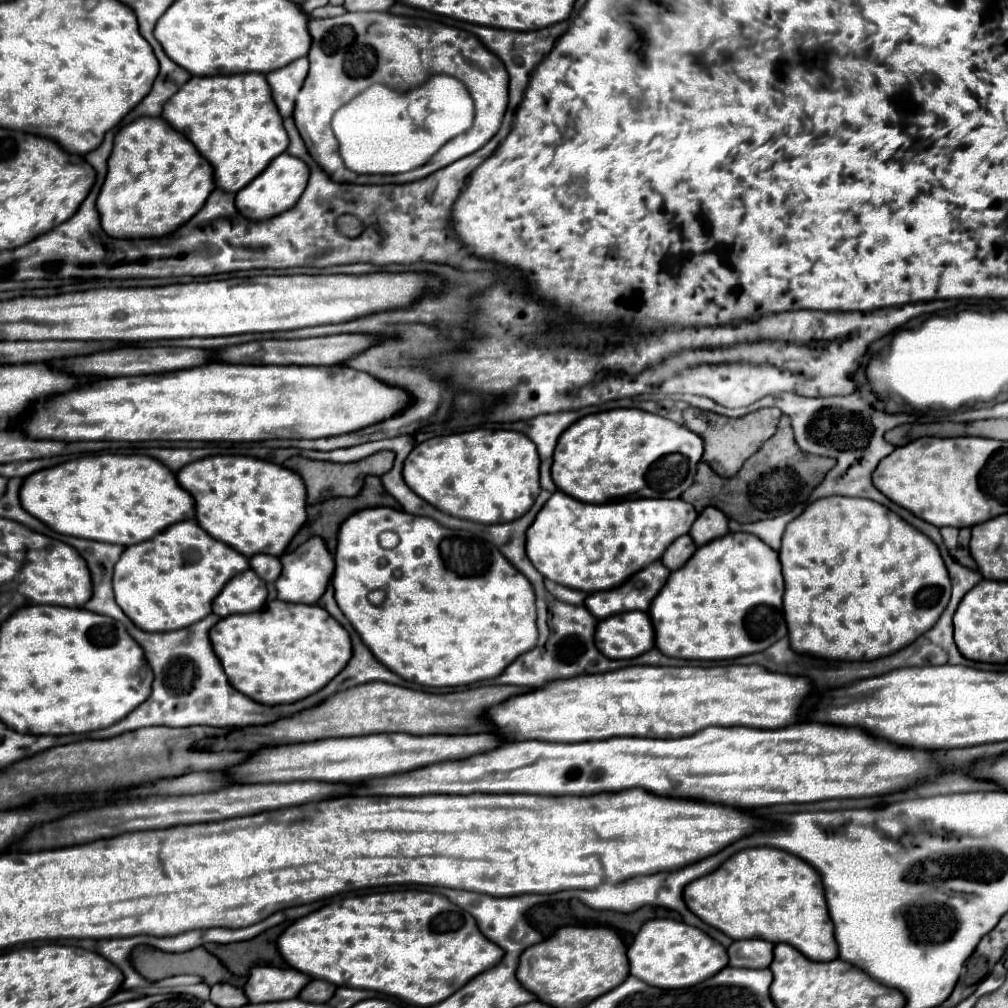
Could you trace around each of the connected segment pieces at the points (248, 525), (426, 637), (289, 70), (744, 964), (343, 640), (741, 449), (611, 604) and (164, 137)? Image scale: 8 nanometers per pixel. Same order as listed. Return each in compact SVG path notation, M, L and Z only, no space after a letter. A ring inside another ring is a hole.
M209 456L177 472L179 484L195 498L197 522L203 530L213 534L213 538L229 544L237 552L285 552L291 538L305 524L305 484L301 476L279 464L251 458L251 456Z
M377 506L377 508L363 508L355 514L351 514L347 520L343 520L337 536L337 552L335 552L335 574L333 574L333 586L335 586L335 600L339 608L343 610L345 618L351 622L351 626L357 630L365 646L373 652L373 656L383 662L389 670L399 674L401 678L409 682L417 682L421 686L435 686L435 688L445 688L445 686L467 686L479 680L495 678L499 676L517 656L523 652L529 652L537 644L537 612L535 612L535 592L531 582L515 570L515 566L489 542L477 538L471 532L461 532L461 530L449 530L437 524L431 518L423 516L413 516L405 514L403 510L387 508L387 506ZM385 530L393 530L399 534L399 544L391 550L381 548L379 544L379 534Z
M299 58L295 62L291 62L289 66L273 70L267 76L267 82L269 82L271 90L273 90L273 100L275 100L275 104L277 104L283 118L293 116L295 96L303 86L307 70L309 70L309 60Z
M753 938L737 940L727 948L729 966L735 968L767 968L773 960L773 944Z
M267 602L259 612L231 614L209 630L211 646L235 690L261 704L285 704L321 690L351 658L347 630L321 606Z
M687 408L683 412L685 418L685 426L689 430L693 430L695 434L699 434L705 442L705 454L703 460L719 474L719 476L733 476L739 472L739 468L743 466L743 462L753 456L761 444L765 440L769 440L775 430L777 430L777 422L781 418L781 410L779 408L763 408L757 412L751 412L743 418L725 418L725 416L717 416L711 412L703 412L699 408Z
M657 560L637 574L633 574L625 584L605 590L605 592L593 592L585 598L585 608L597 618L609 618L613 614L629 612L629 610L641 610L647 612L651 600L661 592L665 580L669 578L669 570Z
M137 118L115 134L113 152L107 162L107 176L97 196L97 210L103 230L113 238L161 238L189 222L215 190L209 162L197 154L197 148L177 130L171 130L163 118Z

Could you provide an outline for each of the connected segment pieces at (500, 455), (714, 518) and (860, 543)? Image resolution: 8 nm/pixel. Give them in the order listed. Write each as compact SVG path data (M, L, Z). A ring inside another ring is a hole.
M469 430L435 436L415 446L405 460L407 486L431 506L455 518L501 524L521 518L539 494L539 454L535 444L515 430Z
M705 508L699 518L693 522L689 536L697 546L703 546L715 538L721 538L729 532L727 516L717 508Z
M829 496L813 502L787 526L779 560L785 578L783 610L791 650L813 658L857 662L889 656L935 626L951 598L951 582L937 546L885 506L865 498Z

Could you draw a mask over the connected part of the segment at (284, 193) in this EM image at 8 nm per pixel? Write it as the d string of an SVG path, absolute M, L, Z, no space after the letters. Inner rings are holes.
M287 152L279 154L253 182L249 182L249 186L245 186L243 190L235 194L235 206L239 214L245 216L247 220L267 220L267 218L279 216L281 212L297 204L297 200L301 198L307 186L307 180L309 180L309 172L307 172L305 162L301 162L299 158Z

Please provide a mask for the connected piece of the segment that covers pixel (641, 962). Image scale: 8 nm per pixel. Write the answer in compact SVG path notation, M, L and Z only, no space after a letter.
M649 920L627 950L631 976L657 988L689 988L727 966L725 948L703 930L675 920Z

